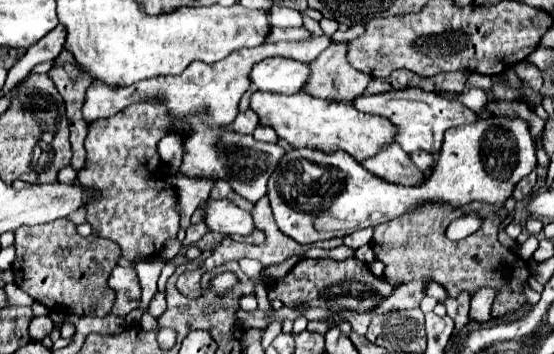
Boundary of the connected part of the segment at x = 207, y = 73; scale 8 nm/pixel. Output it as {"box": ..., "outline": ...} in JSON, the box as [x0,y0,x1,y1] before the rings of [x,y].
{"box":[83,36,329,202],"outline":[[[317,36],[301,42],[277,42],[277,44],[263,44],[247,50],[237,50],[235,54],[229,54],[223,62],[205,64],[205,62],[193,62],[183,74],[179,76],[159,76],[151,78],[147,82],[137,82],[131,86],[117,86],[115,90],[103,86],[103,82],[91,82],[87,88],[85,104],[83,104],[83,120],[95,122],[99,118],[107,118],[111,114],[117,114],[119,110],[127,108],[129,104],[137,100],[149,100],[149,98],[161,98],[169,106],[169,110],[185,120],[183,128],[191,126],[193,132],[185,140],[185,156],[181,164],[181,172],[189,176],[213,176],[223,178],[231,184],[231,188],[251,200],[257,202],[267,194],[267,180],[279,166],[281,158],[285,156],[285,150],[277,144],[265,144],[255,142],[253,136],[239,136],[233,132],[225,132],[227,124],[231,124],[237,116],[237,104],[241,96],[249,90],[247,82],[247,70],[251,66],[267,56],[285,56],[301,62],[309,62],[311,58],[319,56],[329,46],[327,36]]]}

